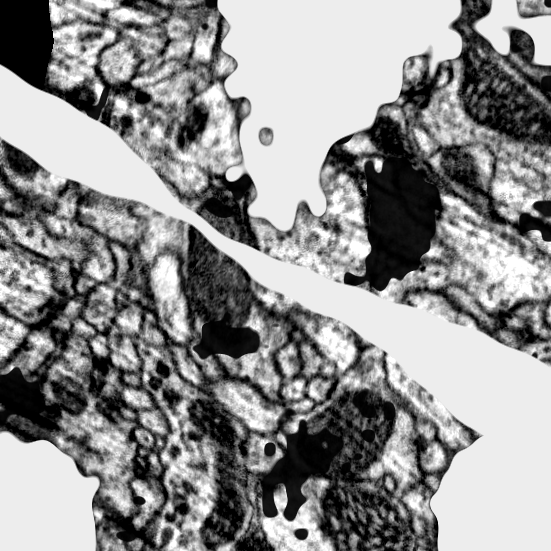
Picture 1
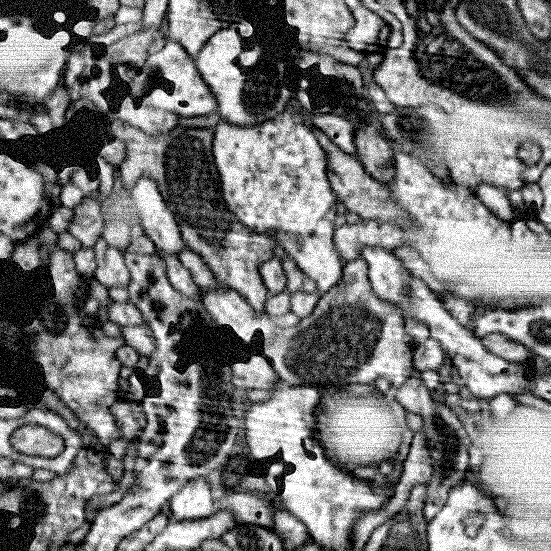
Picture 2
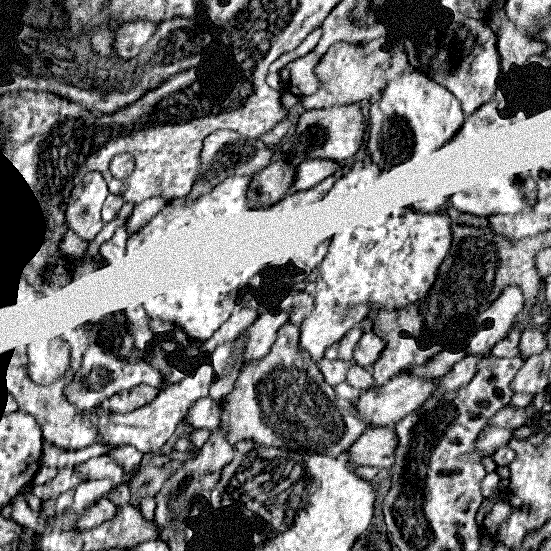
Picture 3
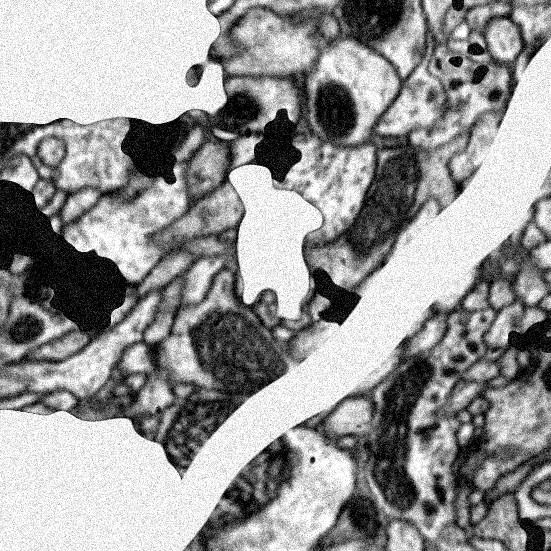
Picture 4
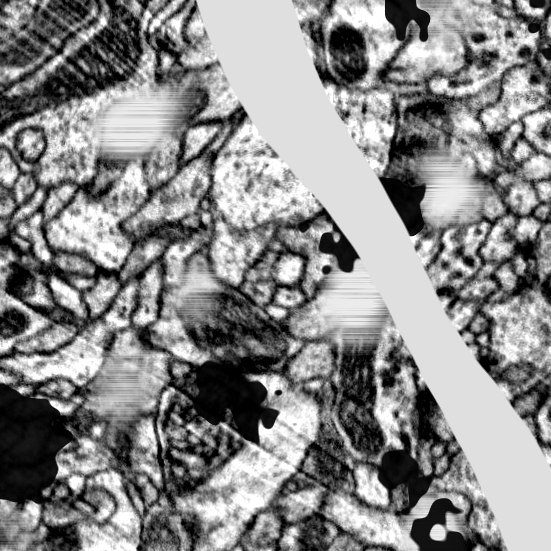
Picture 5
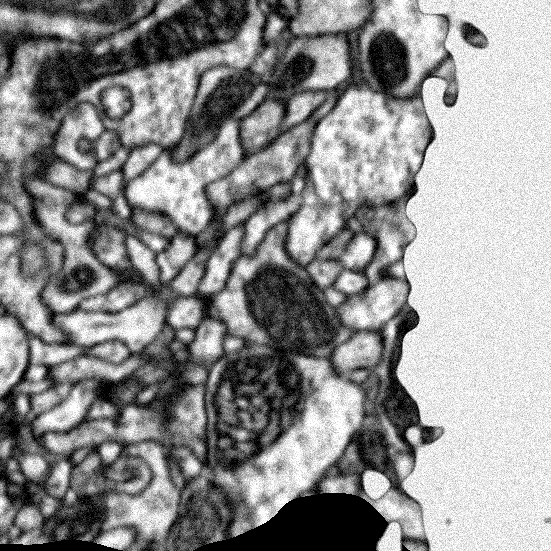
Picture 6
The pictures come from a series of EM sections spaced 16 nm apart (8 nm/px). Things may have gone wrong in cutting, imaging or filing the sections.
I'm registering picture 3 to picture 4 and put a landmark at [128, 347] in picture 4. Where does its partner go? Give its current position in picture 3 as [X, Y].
[194, 401]

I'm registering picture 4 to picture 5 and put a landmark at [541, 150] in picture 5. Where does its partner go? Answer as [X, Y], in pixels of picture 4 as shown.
[550, 237]

